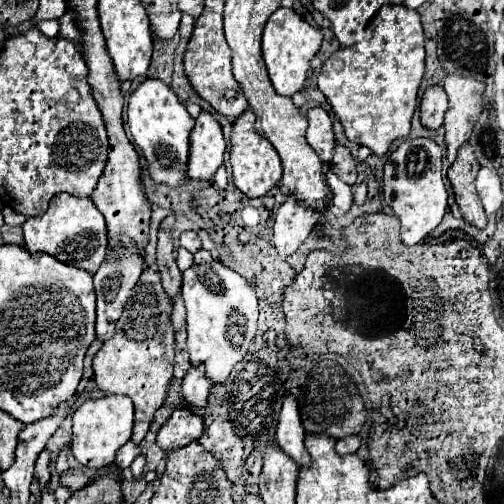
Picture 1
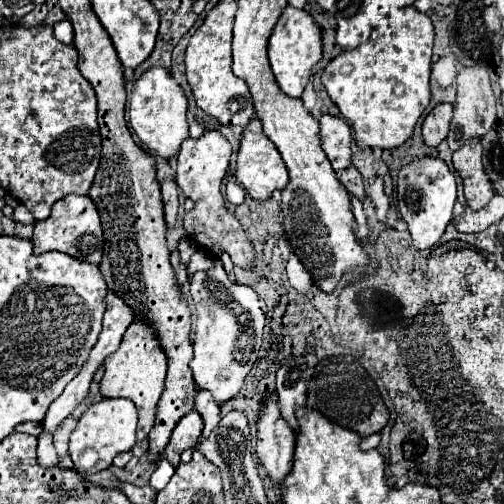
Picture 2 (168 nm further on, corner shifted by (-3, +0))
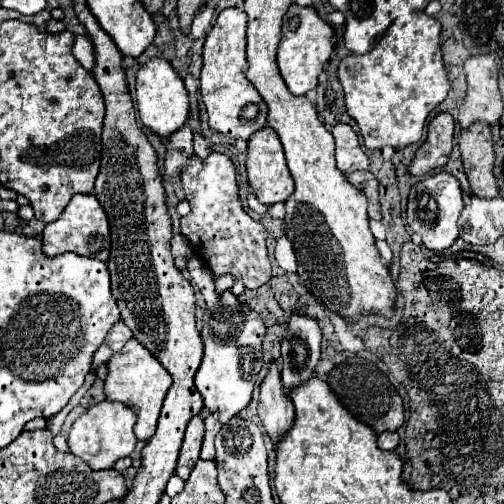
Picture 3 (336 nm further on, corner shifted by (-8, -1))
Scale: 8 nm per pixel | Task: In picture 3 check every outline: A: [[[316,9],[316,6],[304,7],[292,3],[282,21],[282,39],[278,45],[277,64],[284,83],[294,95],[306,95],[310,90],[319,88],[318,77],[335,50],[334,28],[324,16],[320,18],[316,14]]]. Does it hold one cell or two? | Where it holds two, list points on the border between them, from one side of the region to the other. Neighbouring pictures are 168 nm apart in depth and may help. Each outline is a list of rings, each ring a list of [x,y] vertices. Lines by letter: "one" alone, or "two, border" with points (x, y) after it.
A: one

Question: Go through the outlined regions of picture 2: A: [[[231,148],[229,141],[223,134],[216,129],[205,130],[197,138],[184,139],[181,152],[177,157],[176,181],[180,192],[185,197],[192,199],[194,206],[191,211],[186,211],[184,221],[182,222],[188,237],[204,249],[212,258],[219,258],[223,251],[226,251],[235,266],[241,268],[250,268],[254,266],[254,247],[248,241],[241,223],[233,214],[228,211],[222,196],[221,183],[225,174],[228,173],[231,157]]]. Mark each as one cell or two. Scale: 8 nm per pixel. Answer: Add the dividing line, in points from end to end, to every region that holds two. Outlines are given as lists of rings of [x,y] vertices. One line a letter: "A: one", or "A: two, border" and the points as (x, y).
A: one

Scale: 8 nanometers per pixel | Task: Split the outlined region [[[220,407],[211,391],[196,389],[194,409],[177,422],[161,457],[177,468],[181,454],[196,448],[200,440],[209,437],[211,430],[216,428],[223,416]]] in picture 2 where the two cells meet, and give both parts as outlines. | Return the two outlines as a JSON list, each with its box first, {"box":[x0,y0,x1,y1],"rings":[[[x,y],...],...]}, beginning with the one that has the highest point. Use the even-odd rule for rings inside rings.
[{"box":[194,389,223,438],"rings":[[[196,389],[196,397],[194,400],[194,408],[201,415],[203,419],[202,438],[207,438],[211,434],[211,430],[216,428],[219,420],[221,420],[223,413],[221,406],[213,400],[211,391]]]},{"box":[161,408,203,468],"rings":[[[194,408],[189,411],[175,425],[161,457],[167,459],[173,467],[177,468],[180,465],[181,454],[185,450],[193,450],[200,443],[203,426],[203,419],[197,410]]]}]

